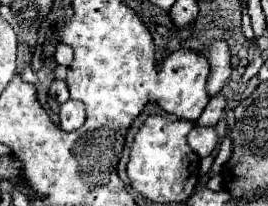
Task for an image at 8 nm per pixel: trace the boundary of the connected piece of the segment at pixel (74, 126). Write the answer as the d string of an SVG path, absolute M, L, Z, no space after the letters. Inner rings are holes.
M68 100L60 106L60 128L66 132L78 130L84 124L84 104L76 100Z

